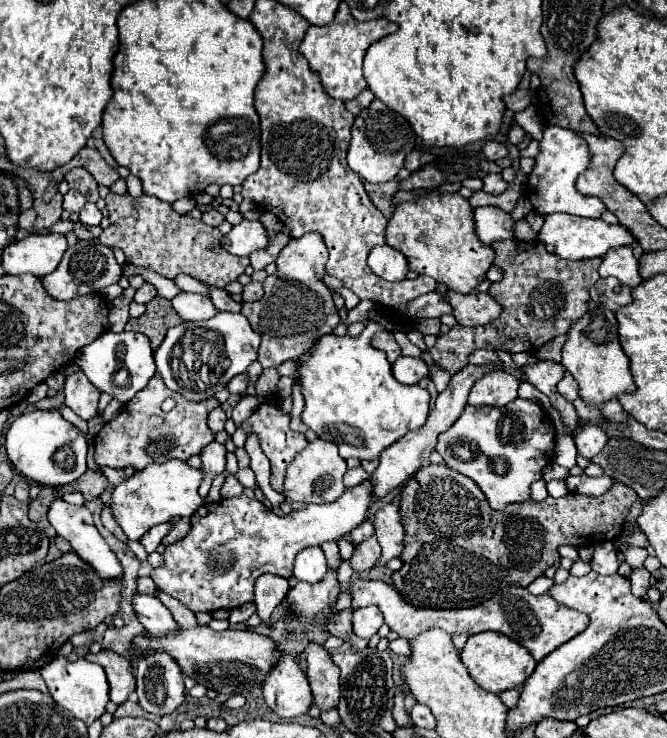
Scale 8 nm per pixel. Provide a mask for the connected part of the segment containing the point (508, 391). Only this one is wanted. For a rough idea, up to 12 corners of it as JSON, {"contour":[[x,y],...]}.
{"contour":[[492,370],[474,382],[468,404],[506,406],[518,380]]}

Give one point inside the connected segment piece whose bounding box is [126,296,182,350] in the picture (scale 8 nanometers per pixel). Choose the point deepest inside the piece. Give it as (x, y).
(159, 316)

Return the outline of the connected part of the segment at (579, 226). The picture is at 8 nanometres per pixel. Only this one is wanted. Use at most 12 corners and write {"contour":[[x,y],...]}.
{"contour":[[546,216],[538,240],[566,260],[636,244],[622,224]]}

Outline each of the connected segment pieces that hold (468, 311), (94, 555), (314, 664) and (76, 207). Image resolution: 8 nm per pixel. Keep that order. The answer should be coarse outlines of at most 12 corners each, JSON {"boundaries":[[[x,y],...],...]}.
{"boundaries":[[[448,290],[462,326],[484,326],[500,316],[500,304],[486,294]],[[58,498],[48,522],[102,580],[122,566],[86,506]],[[316,642],[306,648],[308,682],[314,704],[338,704],[338,668]],[[72,192],[62,200],[62,208],[68,212],[80,212],[86,204],[80,192]]]}

